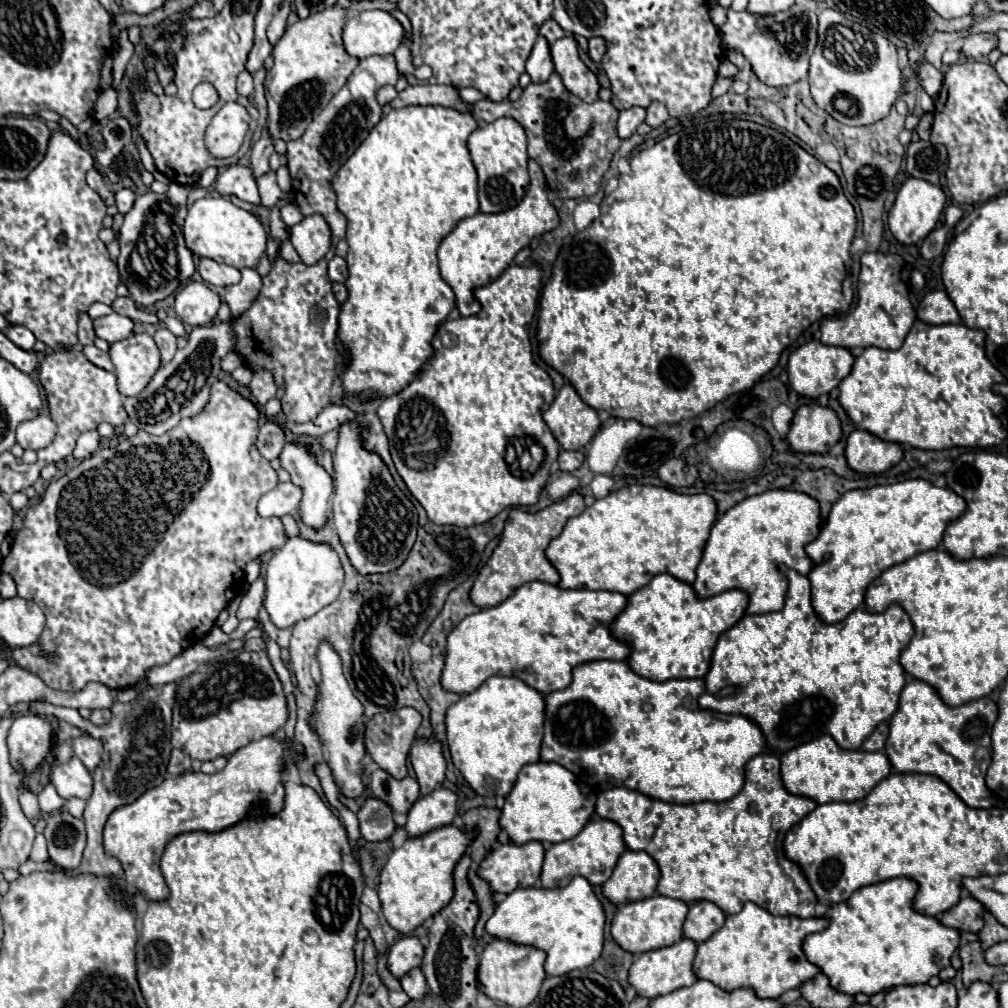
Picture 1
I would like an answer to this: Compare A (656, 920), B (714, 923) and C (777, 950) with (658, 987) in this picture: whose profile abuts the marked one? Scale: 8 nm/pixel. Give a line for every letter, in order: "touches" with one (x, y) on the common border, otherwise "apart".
A: touches (659, 947)
B: touches (690, 939)
C: touches (693, 962)

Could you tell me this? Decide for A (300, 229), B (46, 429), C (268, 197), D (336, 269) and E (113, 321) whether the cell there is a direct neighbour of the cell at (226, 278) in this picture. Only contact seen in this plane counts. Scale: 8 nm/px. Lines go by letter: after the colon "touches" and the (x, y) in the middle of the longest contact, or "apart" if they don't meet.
A: apart
B: apart
C: apart
D: apart
E: apart

